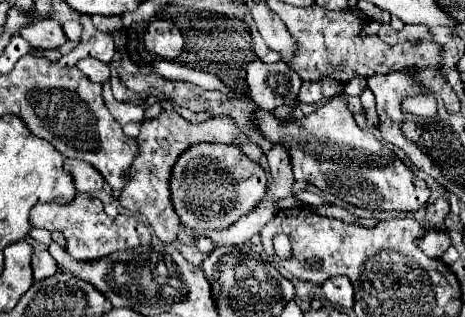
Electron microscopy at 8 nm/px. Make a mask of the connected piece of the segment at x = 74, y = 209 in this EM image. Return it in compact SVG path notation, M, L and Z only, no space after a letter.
M77 193L75 201L69 205L57 205L57 203L39 203L31 209L31 223L33 227L41 227L47 231L61 231L67 239L67 251L75 259L99 259L119 249L133 249L139 245L151 243L151 229L143 223L139 223L133 217L119 215L117 219L109 219L103 213L103 203L97 197L91 197L87 193Z

